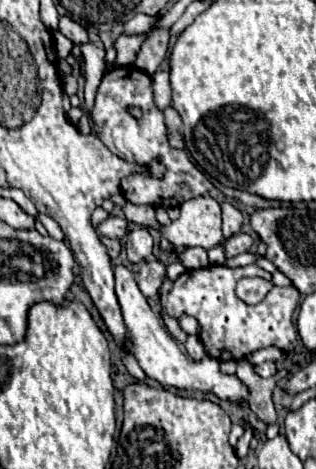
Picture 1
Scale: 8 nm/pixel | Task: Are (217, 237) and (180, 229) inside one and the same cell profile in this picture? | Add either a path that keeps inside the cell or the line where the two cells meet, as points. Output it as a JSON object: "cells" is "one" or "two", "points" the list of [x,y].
{"cells":"one","points":[[198,241]]}

